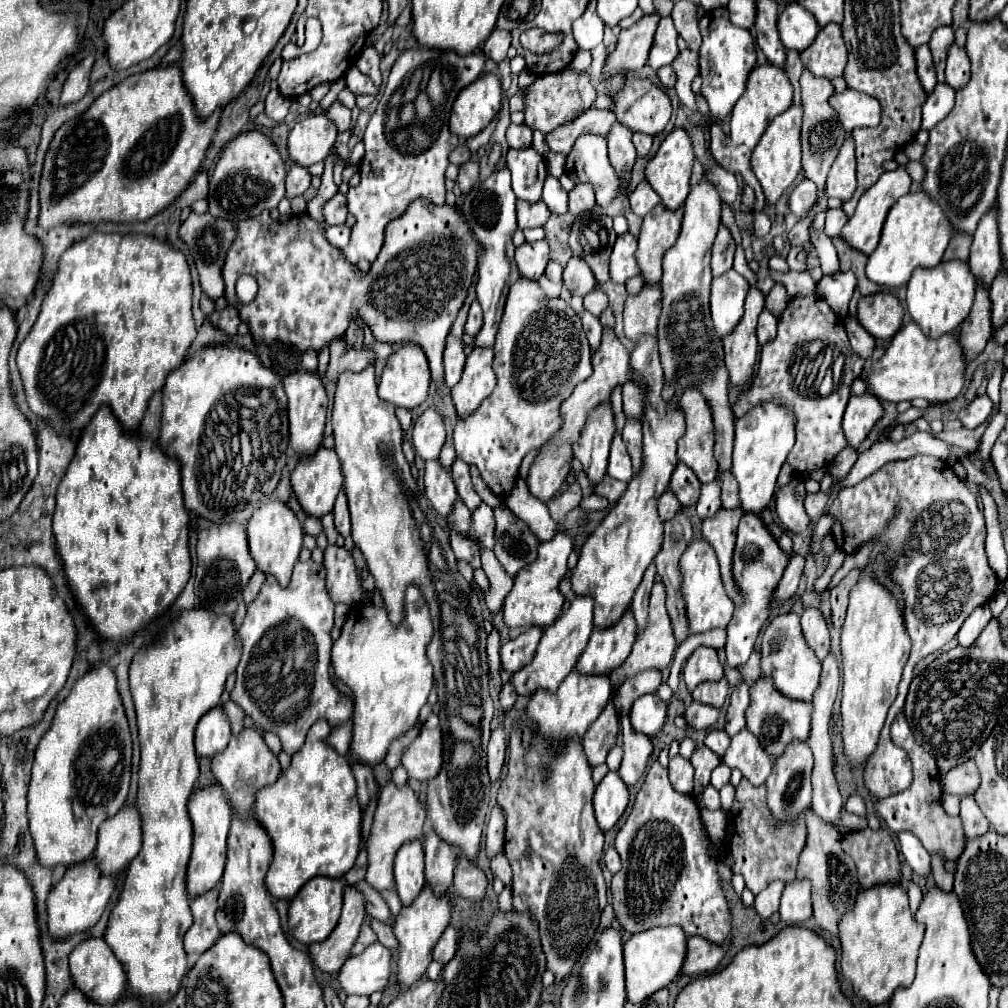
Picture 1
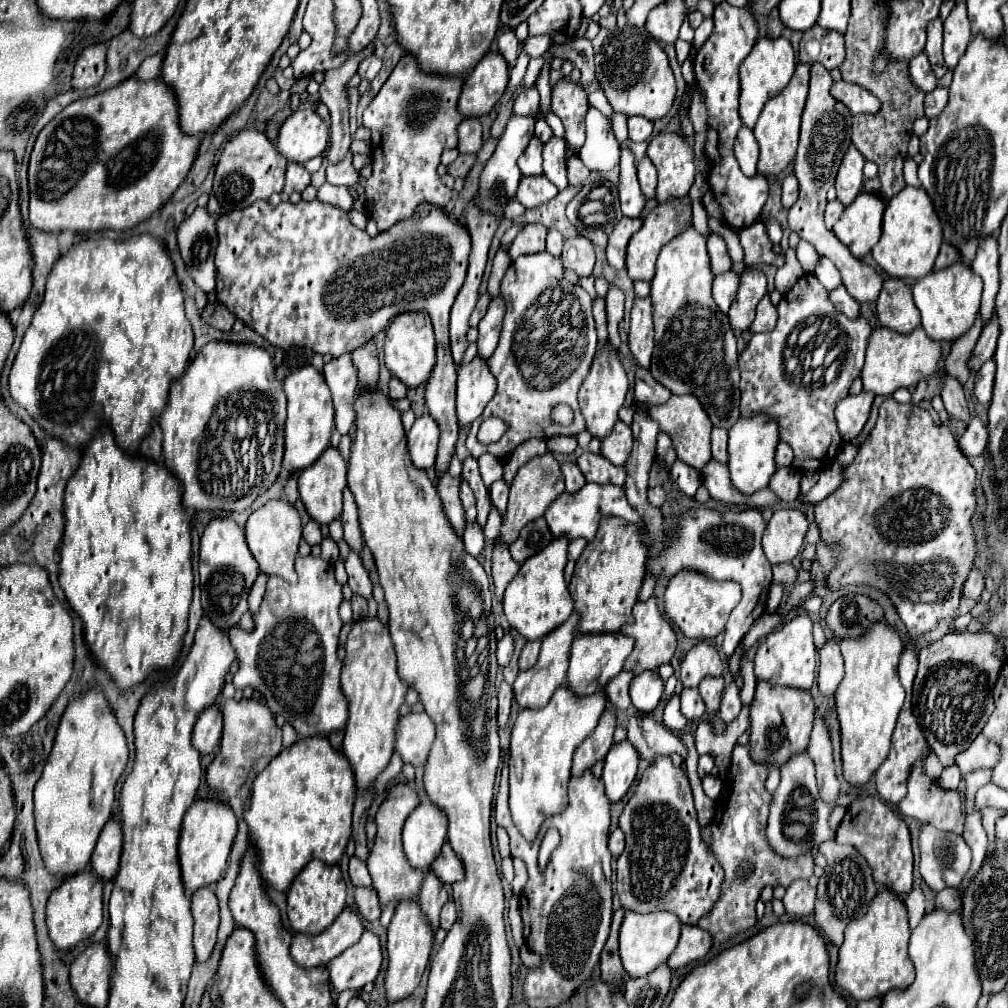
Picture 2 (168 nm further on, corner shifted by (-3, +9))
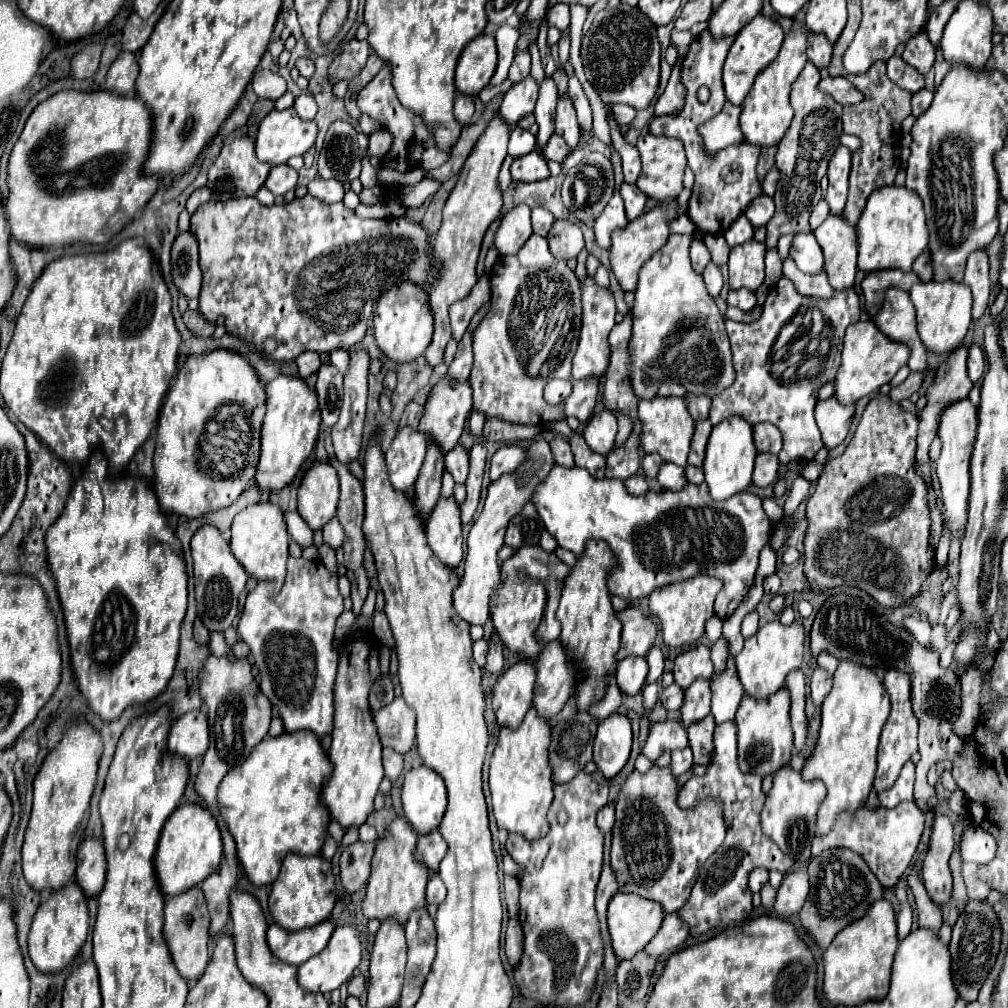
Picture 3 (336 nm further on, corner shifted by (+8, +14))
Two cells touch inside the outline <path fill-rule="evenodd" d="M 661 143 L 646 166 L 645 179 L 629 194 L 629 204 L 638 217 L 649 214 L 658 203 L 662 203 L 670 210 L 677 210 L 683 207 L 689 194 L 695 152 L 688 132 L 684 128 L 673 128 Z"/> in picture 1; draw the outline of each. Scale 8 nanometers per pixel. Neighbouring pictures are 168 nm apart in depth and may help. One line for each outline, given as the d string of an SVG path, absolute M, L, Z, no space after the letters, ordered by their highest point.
M673 128L668 134L653 158L650 159L645 170L645 179L661 198L662 205L670 210L683 207L690 190L692 176L692 164L694 164L695 152L692 140L684 128Z
M644 179L635 190L629 194L629 204L632 211L638 217L644 217L649 214L658 203L661 203L661 198L656 195L650 183Z

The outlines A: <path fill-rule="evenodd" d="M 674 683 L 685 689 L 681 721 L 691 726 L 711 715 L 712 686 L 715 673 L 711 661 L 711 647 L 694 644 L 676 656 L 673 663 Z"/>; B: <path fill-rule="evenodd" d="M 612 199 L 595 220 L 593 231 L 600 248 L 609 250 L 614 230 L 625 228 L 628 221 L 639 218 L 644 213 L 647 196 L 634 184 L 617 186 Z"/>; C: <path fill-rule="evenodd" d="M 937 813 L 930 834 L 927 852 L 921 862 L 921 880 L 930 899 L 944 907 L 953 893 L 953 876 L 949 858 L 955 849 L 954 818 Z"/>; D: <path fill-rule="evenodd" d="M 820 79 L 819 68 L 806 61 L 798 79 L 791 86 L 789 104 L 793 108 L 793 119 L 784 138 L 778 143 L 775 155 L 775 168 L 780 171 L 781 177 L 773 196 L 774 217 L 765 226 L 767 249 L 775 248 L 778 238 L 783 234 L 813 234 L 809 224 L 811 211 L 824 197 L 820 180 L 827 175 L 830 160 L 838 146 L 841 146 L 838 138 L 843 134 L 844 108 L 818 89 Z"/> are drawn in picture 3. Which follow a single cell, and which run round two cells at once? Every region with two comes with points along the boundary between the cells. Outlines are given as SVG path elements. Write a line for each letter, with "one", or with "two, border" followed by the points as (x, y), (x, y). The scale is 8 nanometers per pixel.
A: two, border (710, 679), (698, 677), (685, 689)
B: two, border (617, 187), (621, 200), (624, 203), (625, 216), (629, 220)
C: one
D: one

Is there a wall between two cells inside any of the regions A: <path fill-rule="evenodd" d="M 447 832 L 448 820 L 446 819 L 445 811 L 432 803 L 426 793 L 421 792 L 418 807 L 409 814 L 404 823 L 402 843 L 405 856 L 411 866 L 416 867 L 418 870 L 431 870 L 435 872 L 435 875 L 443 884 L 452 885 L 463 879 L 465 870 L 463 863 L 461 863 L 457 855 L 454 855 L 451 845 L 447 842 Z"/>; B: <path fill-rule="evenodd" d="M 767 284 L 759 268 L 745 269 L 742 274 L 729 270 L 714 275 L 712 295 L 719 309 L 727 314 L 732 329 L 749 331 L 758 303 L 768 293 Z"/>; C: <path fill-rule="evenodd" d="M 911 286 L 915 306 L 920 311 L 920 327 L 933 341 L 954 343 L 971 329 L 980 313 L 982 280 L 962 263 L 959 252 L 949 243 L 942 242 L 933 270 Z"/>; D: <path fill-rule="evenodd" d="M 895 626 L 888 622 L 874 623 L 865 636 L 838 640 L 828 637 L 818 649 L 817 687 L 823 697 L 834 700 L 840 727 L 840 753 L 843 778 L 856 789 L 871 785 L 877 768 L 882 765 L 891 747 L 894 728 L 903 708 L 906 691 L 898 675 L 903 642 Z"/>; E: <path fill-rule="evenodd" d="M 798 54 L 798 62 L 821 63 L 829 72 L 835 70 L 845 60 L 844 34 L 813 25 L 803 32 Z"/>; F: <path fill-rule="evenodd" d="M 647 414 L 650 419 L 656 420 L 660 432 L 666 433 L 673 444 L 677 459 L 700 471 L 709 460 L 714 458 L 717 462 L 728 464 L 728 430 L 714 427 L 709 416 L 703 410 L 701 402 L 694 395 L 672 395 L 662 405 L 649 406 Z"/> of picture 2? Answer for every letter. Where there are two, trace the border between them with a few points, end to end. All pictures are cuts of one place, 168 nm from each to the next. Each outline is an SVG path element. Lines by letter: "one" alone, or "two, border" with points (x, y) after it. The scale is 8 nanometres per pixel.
A: two, border (446, 840), (442, 844), (440, 852), (427, 867), (428, 869)
B: two, border (740, 274), (736, 295), (727, 313)
C: two, border (959, 259), (957, 262), (946, 267), (933, 270)
D: two, border (839, 641), (839, 649), (843, 659), (843, 677), (838, 684), (833, 698)
E: one
F: two, border (713, 426), (710, 430), (709, 438), (712, 457)

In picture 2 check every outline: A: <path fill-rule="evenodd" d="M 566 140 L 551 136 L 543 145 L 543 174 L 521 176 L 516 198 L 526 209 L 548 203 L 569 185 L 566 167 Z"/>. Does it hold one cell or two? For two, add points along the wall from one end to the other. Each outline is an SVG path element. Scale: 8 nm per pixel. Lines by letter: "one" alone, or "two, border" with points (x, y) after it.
A: two, border (544, 173), (551, 182), (559, 190)

